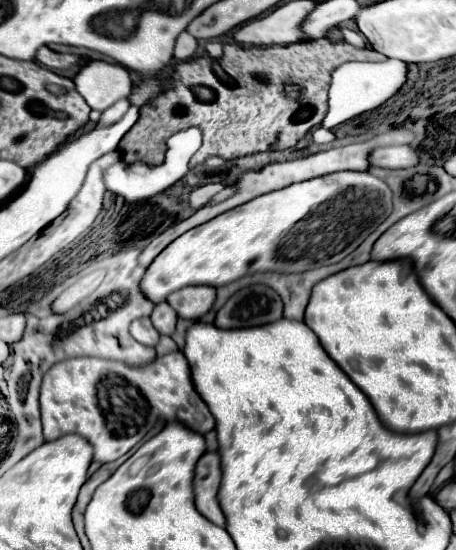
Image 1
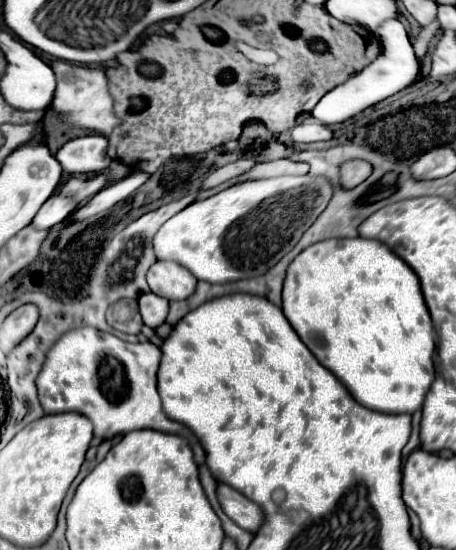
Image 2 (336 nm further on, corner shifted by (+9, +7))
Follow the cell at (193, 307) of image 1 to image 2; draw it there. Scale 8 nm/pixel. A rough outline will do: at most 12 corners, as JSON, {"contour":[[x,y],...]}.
{"contour":[[157,260],[147,272],[153,294],[185,300],[197,278],[177,262]]}

